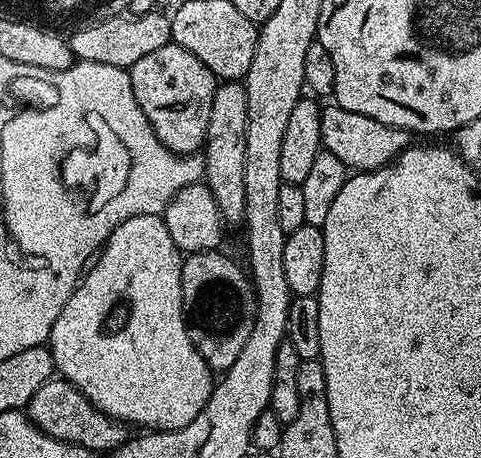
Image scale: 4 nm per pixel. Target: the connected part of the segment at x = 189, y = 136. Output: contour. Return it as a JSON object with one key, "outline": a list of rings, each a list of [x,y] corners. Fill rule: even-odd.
{"outline":[[[174,42],[161,46],[161,50],[153,50],[153,54],[145,54],[130,68],[133,98],[137,98],[137,106],[149,118],[149,126],[157,134],[157,138],[170,152],[176,154],[195,154],[203,147],[209,126],[209,110],[213,110],[213,94],[217,87],[217,77],[201,62],[201,58],[193,58],[189,50],[177,46]]]}

